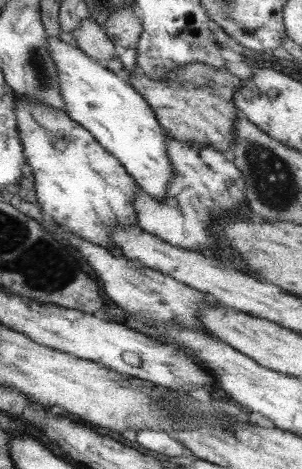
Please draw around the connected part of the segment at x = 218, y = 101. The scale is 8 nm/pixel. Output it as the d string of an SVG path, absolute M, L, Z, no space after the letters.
M195 62L191 71L170 72L159 80L149 80L135 66L126 83L134 87L150 108L167 134L175 140L190 144L208 144L223 154L228 154L234 136L234 125L240 110L234 104L234 91L242 82L228 69L218 70L202 62Z

